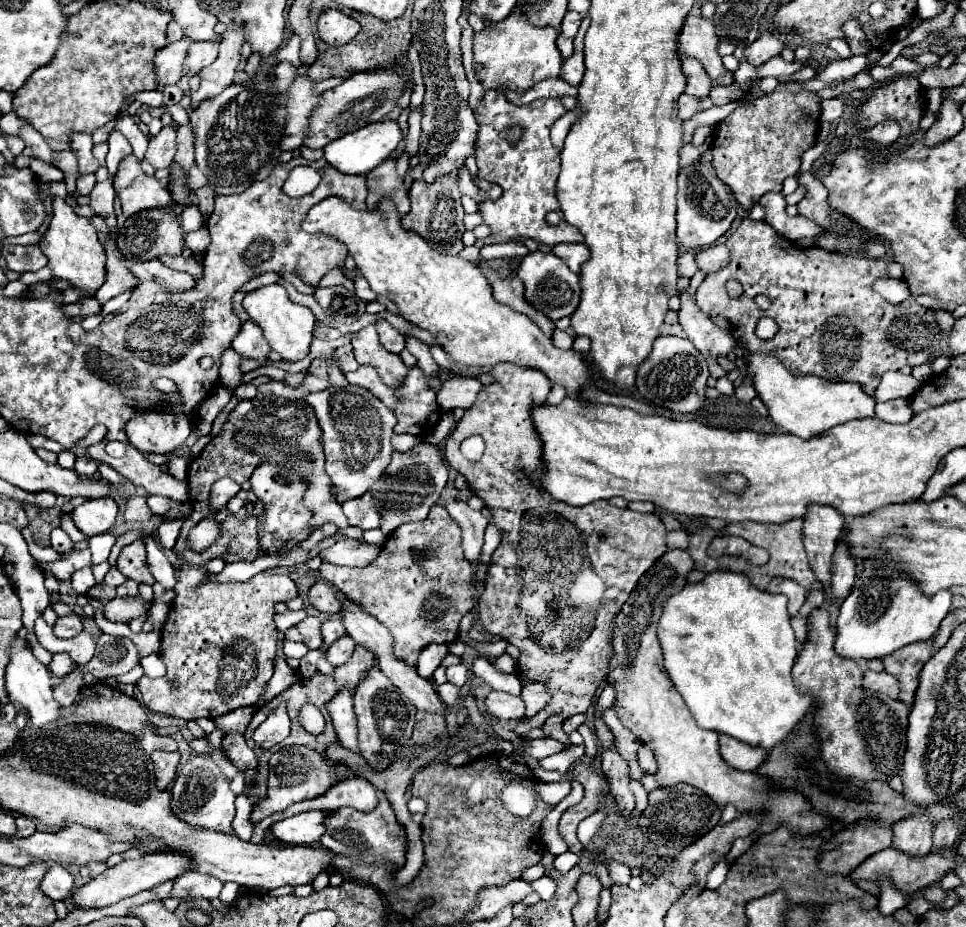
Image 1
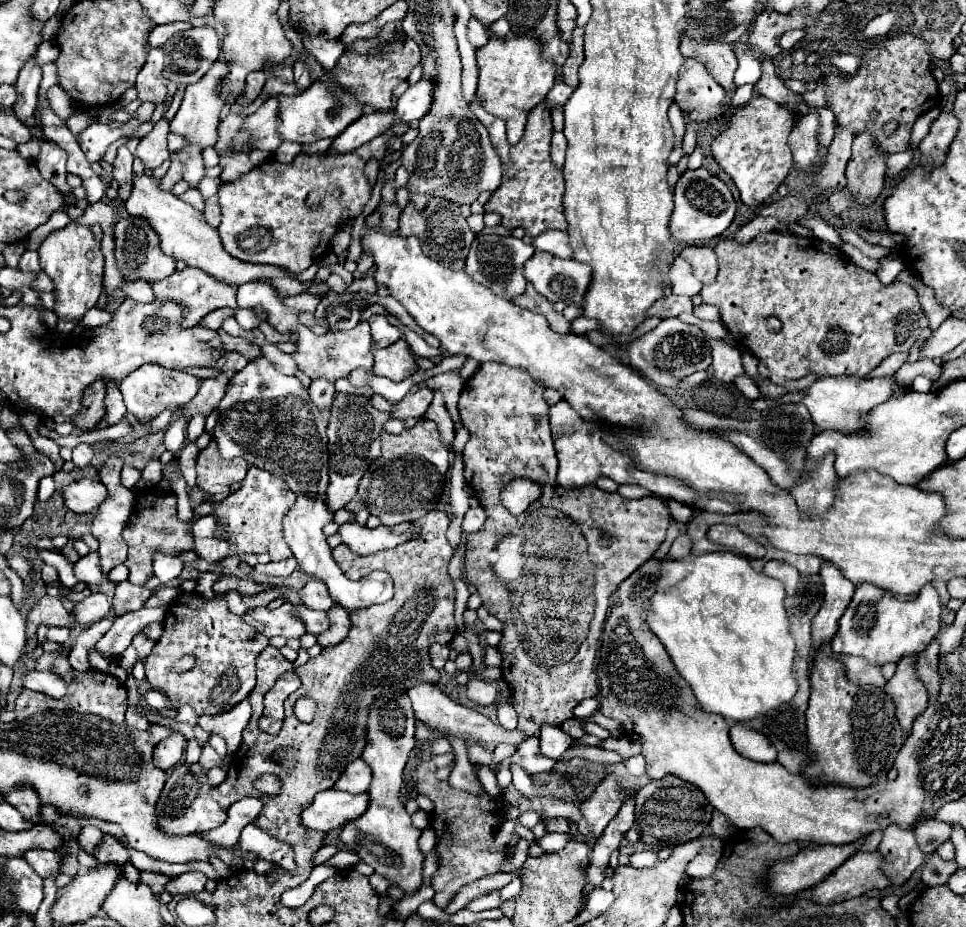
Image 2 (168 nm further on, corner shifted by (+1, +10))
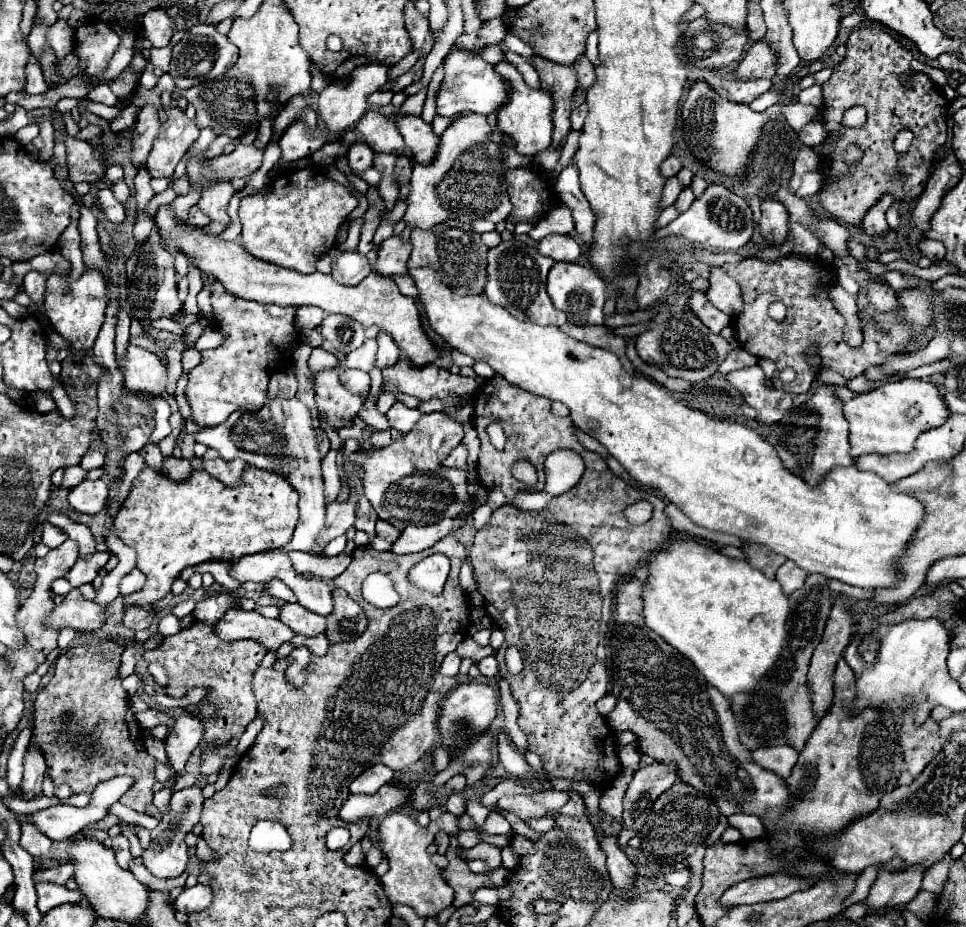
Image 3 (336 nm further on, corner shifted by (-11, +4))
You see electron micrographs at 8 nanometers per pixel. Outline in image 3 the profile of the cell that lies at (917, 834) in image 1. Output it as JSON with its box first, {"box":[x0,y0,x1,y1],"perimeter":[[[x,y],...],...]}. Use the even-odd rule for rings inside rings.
{"box":[865,864,923,910],"perimeter":[[[913,864],[903,872],[881,866],[865,904],[877,910],[905,906],[919,894],[921,880],[923,880],[923,866],[919,864]]]}

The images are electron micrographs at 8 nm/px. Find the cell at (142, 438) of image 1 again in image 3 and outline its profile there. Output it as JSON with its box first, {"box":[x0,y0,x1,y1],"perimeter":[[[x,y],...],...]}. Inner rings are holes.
{"box":[125,346,167,398],"perimeter":[[[129,346],[125,362],[125,386],[135,394],[163,398],[167,390],[167,368],[153,352]]]}

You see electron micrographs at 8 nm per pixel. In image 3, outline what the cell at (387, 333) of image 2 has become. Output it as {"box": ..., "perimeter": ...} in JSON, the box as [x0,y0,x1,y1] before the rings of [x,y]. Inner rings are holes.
{"box":[377,332,401,368],"perimeter":[[[379,332],[377,334],[377,342],[379,342],[379,352],[377,352],[377,366],[379,368],[385,368],[385,366],[391,366],[399,360],[401,356],[401,350],[399,346],[395,346],[395,340],[387,334],[387,332]]]}

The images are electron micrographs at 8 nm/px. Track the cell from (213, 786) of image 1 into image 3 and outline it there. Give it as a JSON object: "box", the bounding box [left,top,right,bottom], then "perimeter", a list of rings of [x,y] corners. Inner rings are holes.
{"box":[143,786,205,878],"perimeter":[[[189,786],[179,792],[173,792],[173,796],[169,800],[169,810],[161,814],[159,826],[155,830],[151,830],[151,844],[143,852],[143,864],[147,866],[147,870],[153,876],[175,878],[175,876],[183,874],[185,864],[187,864],[187,860],[185,860],[187,858],[187,844],[185,844],[183,836],[187,832],[191,832],[193,826],[199,822],[203,802],[205,802],[205,798],[203,798],[203,792],[199,786]]]}

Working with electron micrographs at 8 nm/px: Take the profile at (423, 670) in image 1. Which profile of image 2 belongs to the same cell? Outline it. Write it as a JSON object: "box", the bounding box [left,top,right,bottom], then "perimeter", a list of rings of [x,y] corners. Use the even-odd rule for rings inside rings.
{"box":[429,644,449,670],"perimeter":[[[433,644],[433,646],[431,646],[431,650],[429,650],[429,656],[431,656],[431,664],[433,664],[433,668],[443,670],[445,662],[449,660],[449,646]]]}

